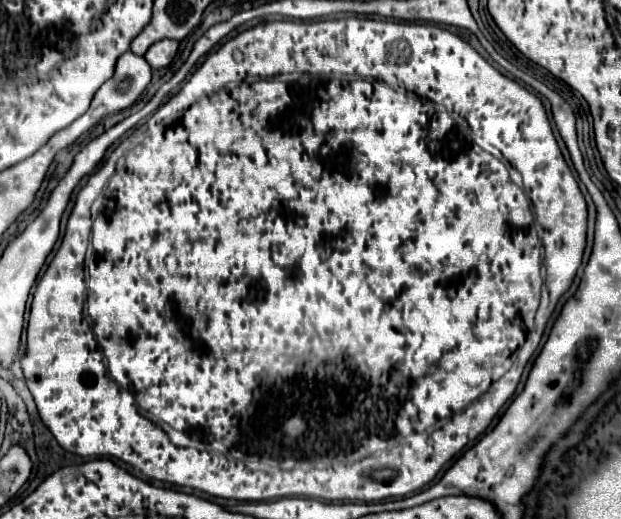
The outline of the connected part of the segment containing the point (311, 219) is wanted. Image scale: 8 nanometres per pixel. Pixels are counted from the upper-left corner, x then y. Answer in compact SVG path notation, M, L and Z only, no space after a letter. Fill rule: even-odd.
M346 17L332 21L270 21L238 33L216 53L210 53L184 87L144 125L138 125L110 159L90 175L78 193L62 245L38 281L26 329L28 345L22 357L22 369L40 419L60 447L74 455L110 455L150 479L198 489L224 499L272 501L282 497L312 497L372 503L404 497L422 489L454 455L486 431L500 407L514 395L520 375L536 351L558 299L570 289L582 263L588 205L558 149L542 107L542 101L534 93L486 63L458 35L435 24ZM503 155L522 173L526 189L510 181ZM100 193L104 193L104 199L98 217L92 221L90 207ZM530 199L536 207L538 235ZM90 233L96 257L88 273L96 275L90 277L86 295L82 261ZM540 243L544 247L546 267L546 295L542 295L542 303ZM114 295L116 299L130 299L130 305L124 305L124 301L112 305L108 297L112 299ZM86 299L90 325L82 313ZM533 314L536 327L528 335L526 321L522 319ZM172 431L180 437L184 435L182 445L172 441Z

